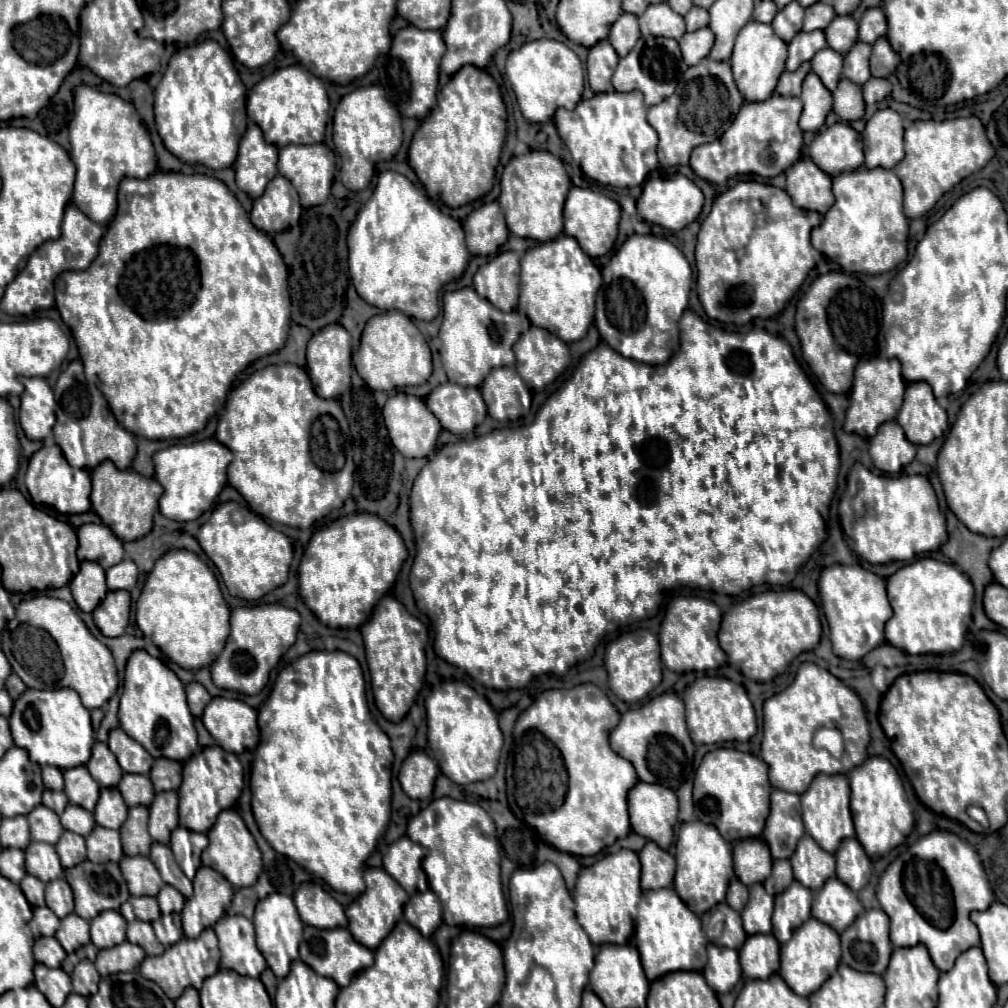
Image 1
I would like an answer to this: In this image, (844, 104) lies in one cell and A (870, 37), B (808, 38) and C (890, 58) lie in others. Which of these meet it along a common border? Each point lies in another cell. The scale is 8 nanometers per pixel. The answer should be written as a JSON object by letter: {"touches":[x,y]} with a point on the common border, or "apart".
{"A":"apart","B":"apart","C":"apart"}

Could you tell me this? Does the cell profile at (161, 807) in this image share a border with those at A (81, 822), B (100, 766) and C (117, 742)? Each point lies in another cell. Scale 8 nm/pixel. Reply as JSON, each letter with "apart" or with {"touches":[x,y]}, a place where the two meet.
{"A":"apart","B":"apart","C":"apart"}

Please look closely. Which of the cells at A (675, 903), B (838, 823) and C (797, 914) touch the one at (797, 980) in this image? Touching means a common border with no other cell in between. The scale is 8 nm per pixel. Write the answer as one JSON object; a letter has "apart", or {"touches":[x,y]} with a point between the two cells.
{"A":"apart","B":"apart","C":{"touches":[794,931]}}

